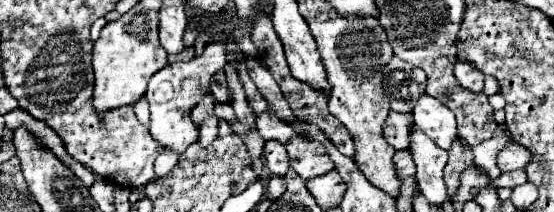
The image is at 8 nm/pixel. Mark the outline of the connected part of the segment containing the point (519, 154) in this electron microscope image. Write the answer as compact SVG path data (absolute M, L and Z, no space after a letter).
M508 141L506 147L502 147L498 151L496 163L498 163L498 167L500 167L502 173L508 173L508 171L526 167L528 165L528 159L530 159L530 151L526 147L520 147L518 143Z

